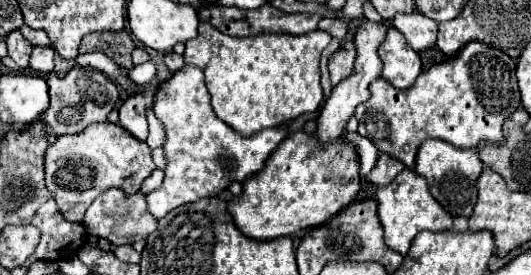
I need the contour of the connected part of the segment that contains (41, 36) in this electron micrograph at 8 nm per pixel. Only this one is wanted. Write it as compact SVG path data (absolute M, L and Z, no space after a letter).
M22 26L20 32L26 36L28 42L32 42L34 46L50 46L50 40L48 40L48 34L44 30L32 30L30 26Z

